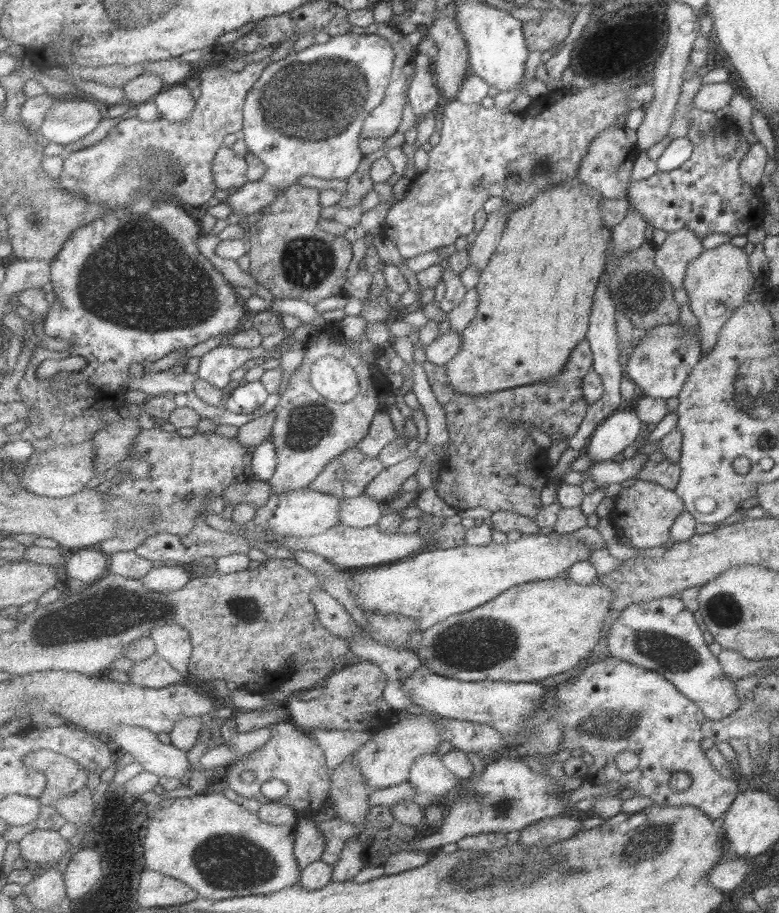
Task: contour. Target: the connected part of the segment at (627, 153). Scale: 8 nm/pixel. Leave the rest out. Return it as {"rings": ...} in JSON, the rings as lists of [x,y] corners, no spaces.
{"rings":[[[625,126],[607,127],[591,140],[589,154],[581,164],[578,177],[594,191],[600,192],[602,198],[624,198],[630,183],[631,166],[640,154],[636,145],[636,130]]]}

